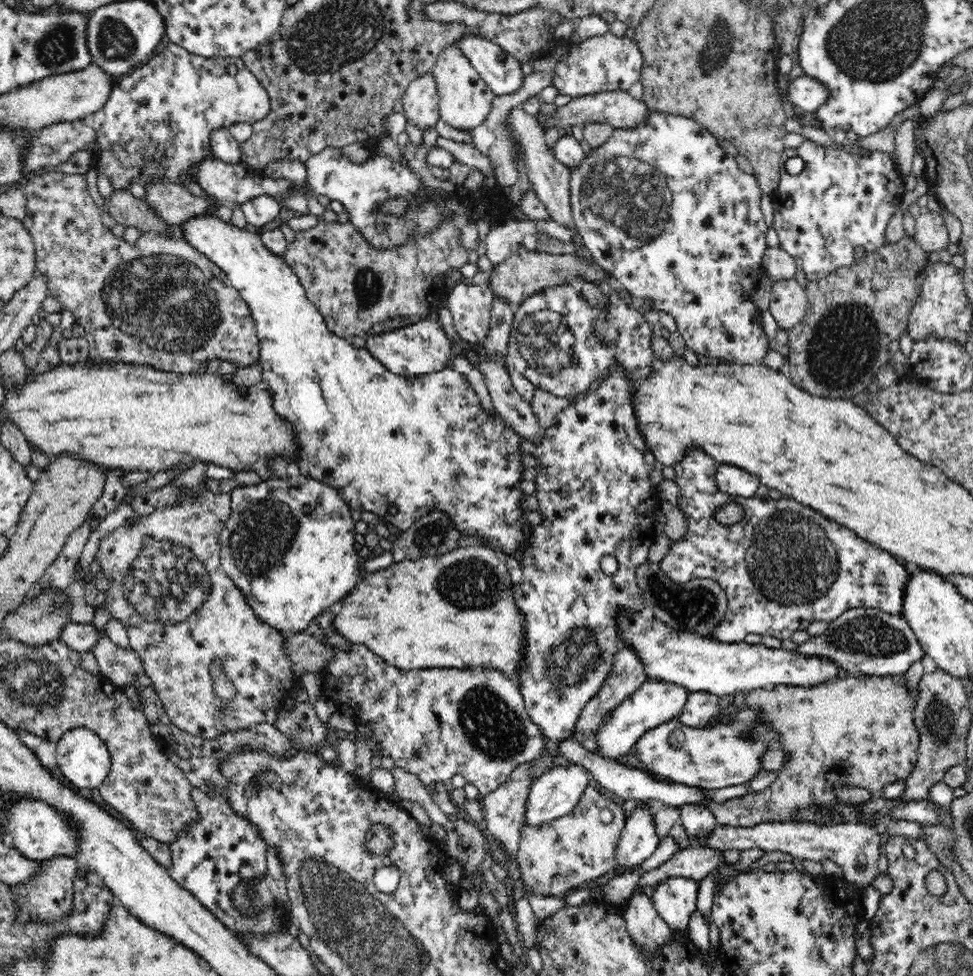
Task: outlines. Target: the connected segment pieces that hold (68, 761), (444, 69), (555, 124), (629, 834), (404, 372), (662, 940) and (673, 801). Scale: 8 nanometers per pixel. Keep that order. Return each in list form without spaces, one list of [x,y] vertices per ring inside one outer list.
[[[88,727],[67,730],[57,743],[57,774],[73,788],[99,788],[110,776],[112,756],[107,744]]]
[[[458,43],[442,47],[440,53],[431,70],[439,94],[439,120],[460,130],[474,130],[490,114],[495,94],[472,67]]]
[[[615,91],[612,93],[598,93],[585,97],[574,97],[567,105],[558,108],[554,115],[549,115],[545,122],[546,127],[542,130],[550,128],[566,128],[567,126],[576,126],[582,124],[591,124],[591,122],[608,123],[615,129],[617,127],[636,127],[638,123],[643,121],[649,108],[643,100],[636,100],[628,91]]]
[[[635,808],[632,811],[616,846],[616,871],[637,867],[654,854],[661,841],[654,819],[653,809]]]
[[[435,312],[421,317],[417,324],[383,332],[381,335],[365,336],[365,348],[379,359],[388,370],[392,371],[392,374],[399,374],[404,378],[413,378],[442,370],[448,366],[448,362],[453,356],[450,340]]]
[[[634,893],[622,912],[628,934],[645,956],[656,956],[668,944],[671,928],[660,918],[652,899],[644,893]]]
[[[572,738],[562,739],[558,743],[558,750],[562,757],[568,759],[576,765],[580,765],[590,772],[597,783],[597,787],[603,787],[607,791],[616,794],[617,797],[627,800],[653,801],[657,806],[668,806],[682,809],[685,804],[705,804],[710,798],[707,794],[702,793],[698,787],[688,786],[681,783],[660,782],[649,773],[642,772],[638,768],[624,766],[617,760],[607,760],[595,752],[585,750],[581,742],[574,741]]]

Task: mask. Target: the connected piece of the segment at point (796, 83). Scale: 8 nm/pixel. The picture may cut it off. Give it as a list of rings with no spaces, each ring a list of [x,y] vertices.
[[[800,76],[789,82],[787,99],[792,106],[799,106],[802,110],[813,112],[825,102],[827,92],[820,81],[812,77]]]

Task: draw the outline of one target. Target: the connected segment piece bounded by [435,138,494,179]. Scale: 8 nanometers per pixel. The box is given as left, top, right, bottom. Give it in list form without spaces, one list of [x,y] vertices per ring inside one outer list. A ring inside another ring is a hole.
[[[438,138],[436,147],[443,147],[452,154],[456,161],[466,164],[471,169],[479,170],[487,179],[493,178],[494,165],[488,156],[482,154],[472,143],[454,142],[447,138]]]

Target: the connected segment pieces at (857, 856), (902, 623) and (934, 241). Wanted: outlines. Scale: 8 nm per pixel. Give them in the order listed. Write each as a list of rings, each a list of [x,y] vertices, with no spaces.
[[[767,822],[752,827],[724,826],[716,824],[714,830],[698,842],[698,846],[725,850],[745,851],[759,848],[763,851],[780,850],[804,860],[832,860],[842,868],[843,878],[860,888],[870,886],[870,882],[879,874],[878,860],[882,854],[880,834],[872,825],[860,822],[842,822],[840,824],[814,825],[805,822]]]
[[[850,609],[829,624],[829,628],[820,636],[809,636],[806,642],[798,645],[796,652],[808,658],[819,658],[823,662],[836,664],[852,675],[904,675],[913,662],[922,660],[924,651],[920,648],[916,635],[903,616],[881,612],[880,609]]]
[[[926,209],[915,219],[915,228],[911,235],[928,254],[946,249],[949,243],[942,214]]]

